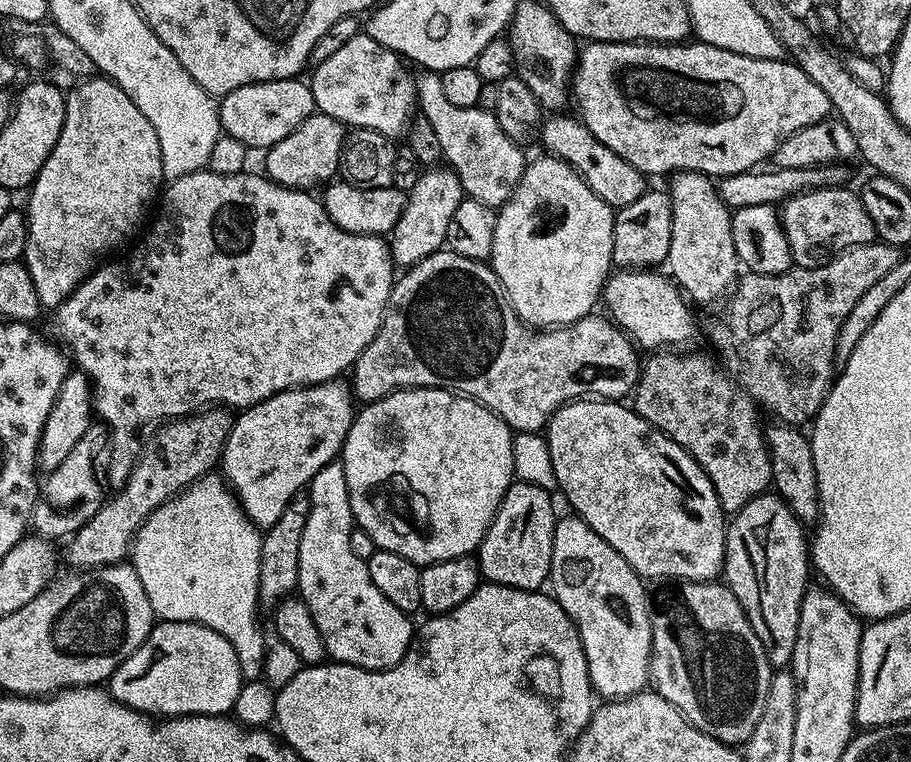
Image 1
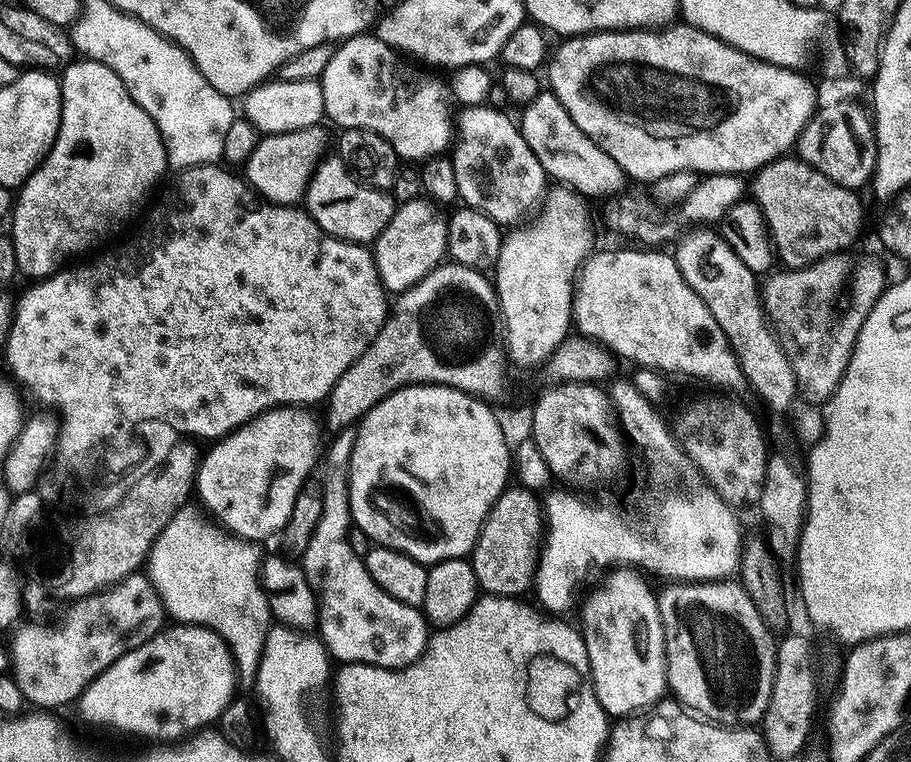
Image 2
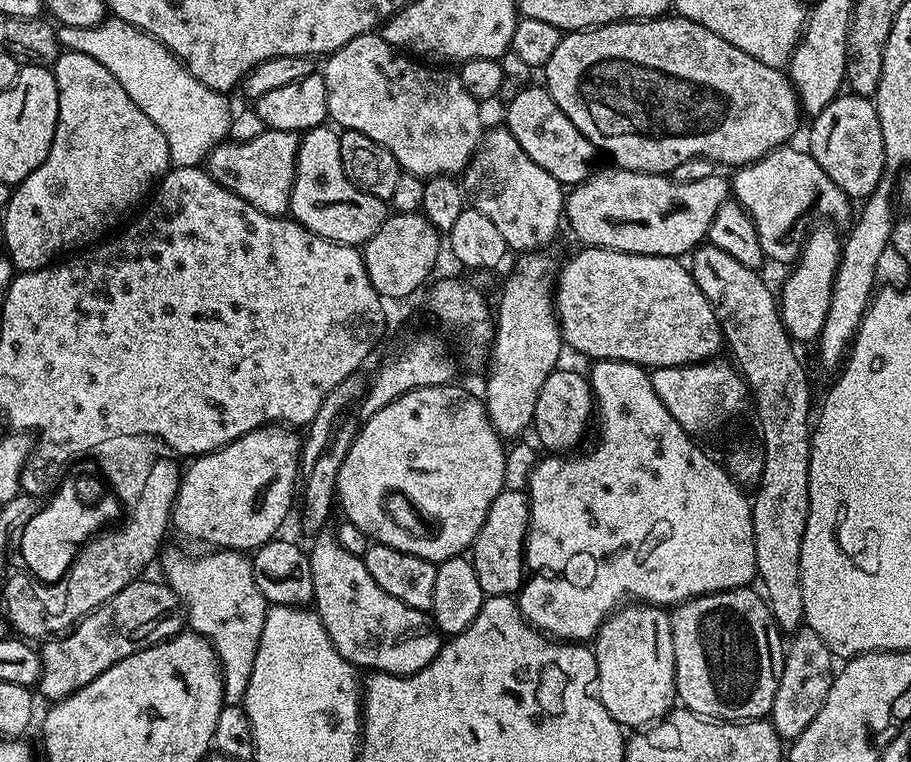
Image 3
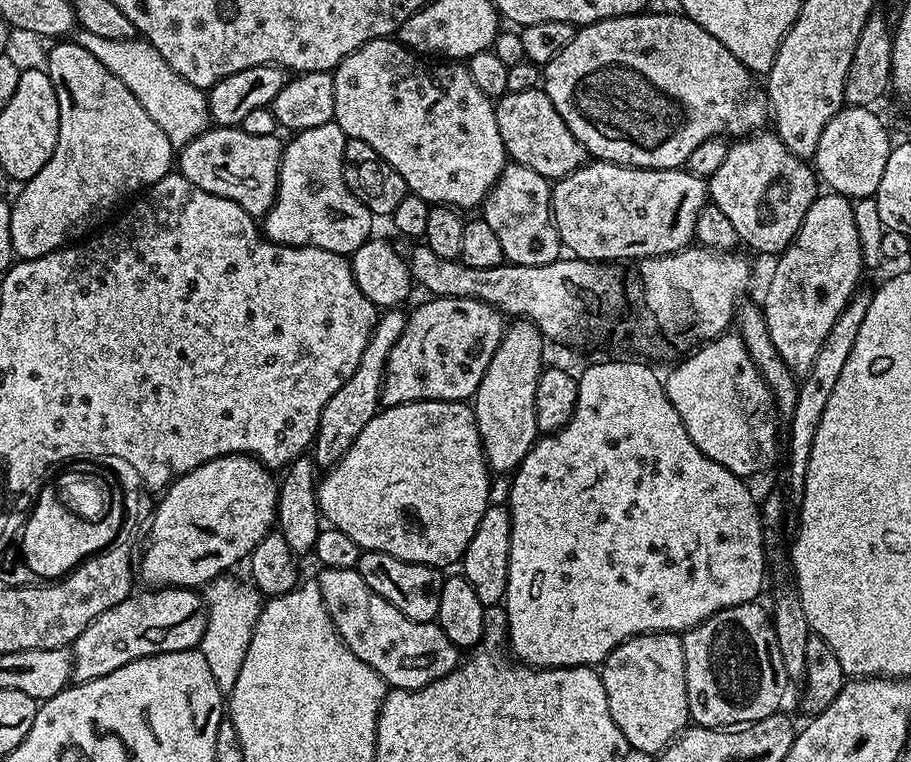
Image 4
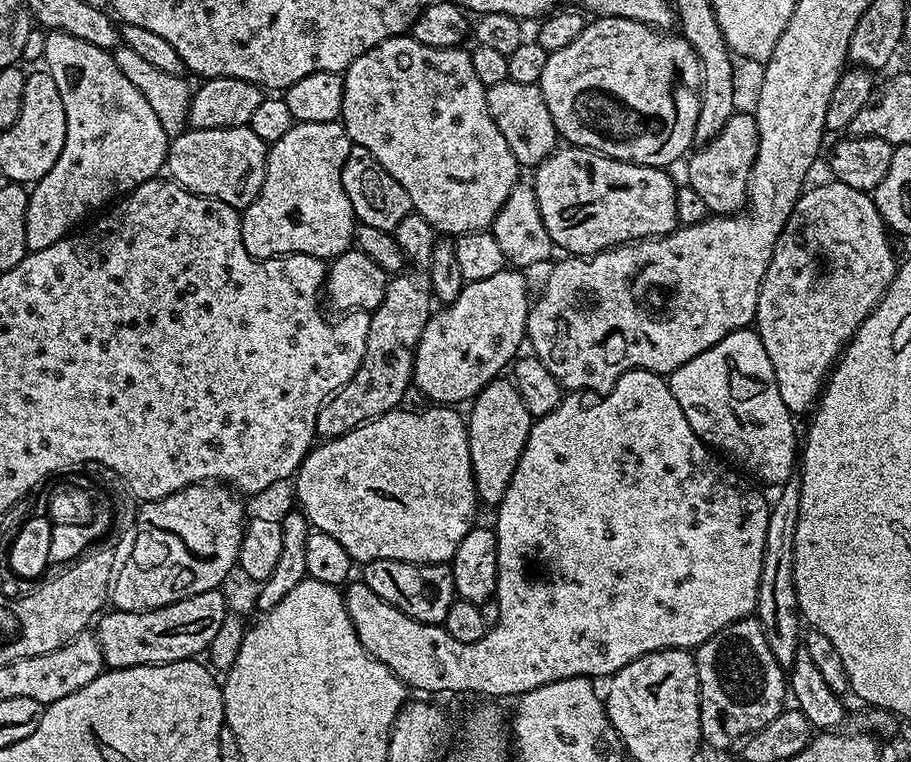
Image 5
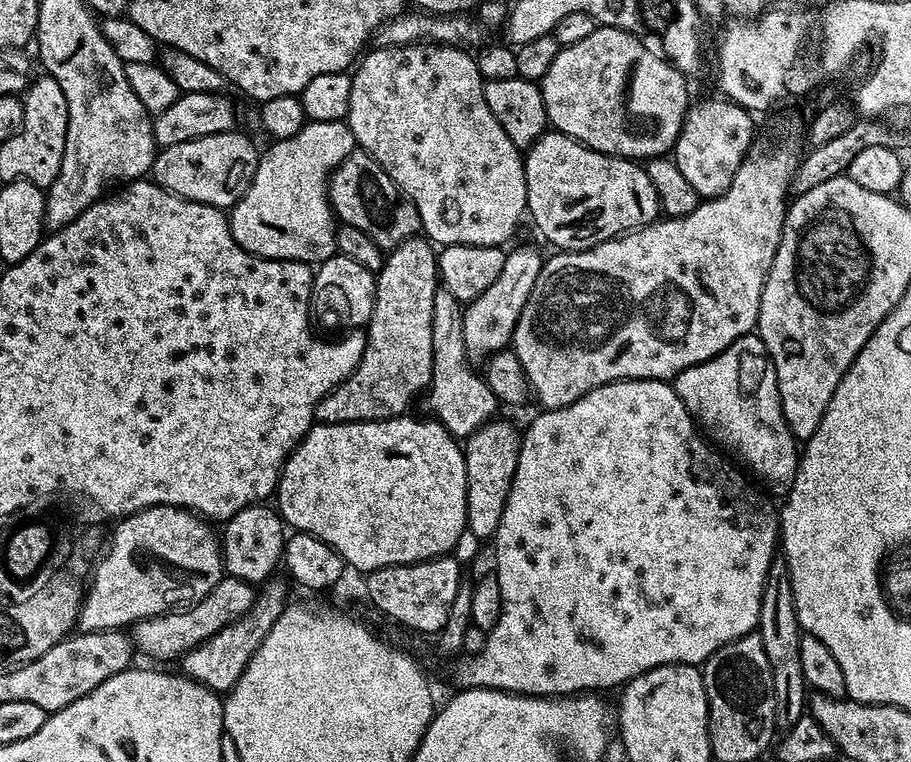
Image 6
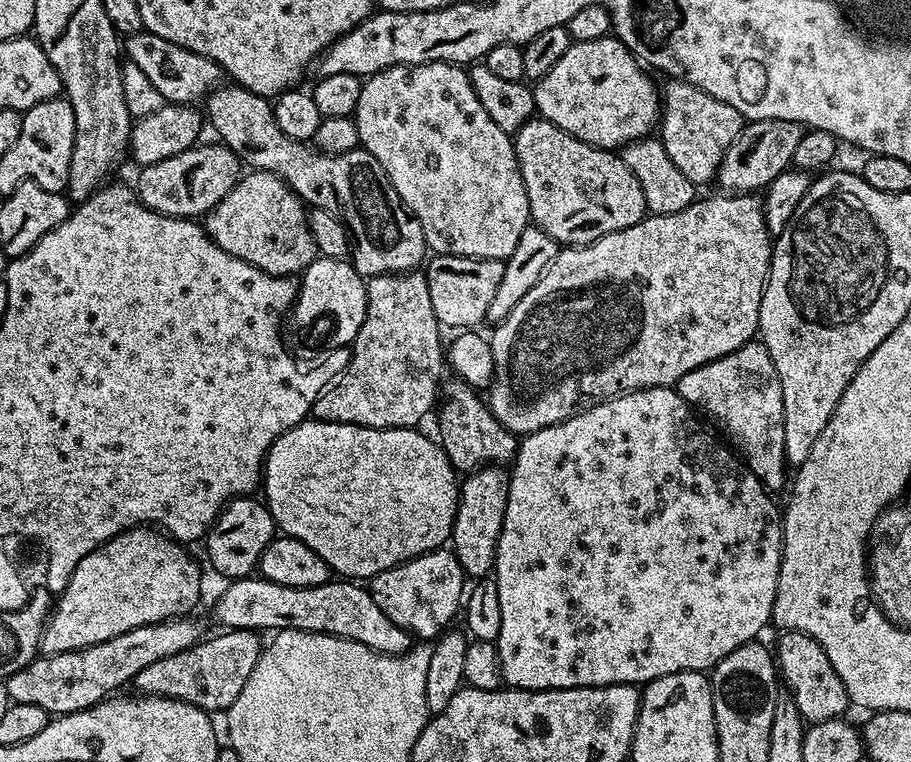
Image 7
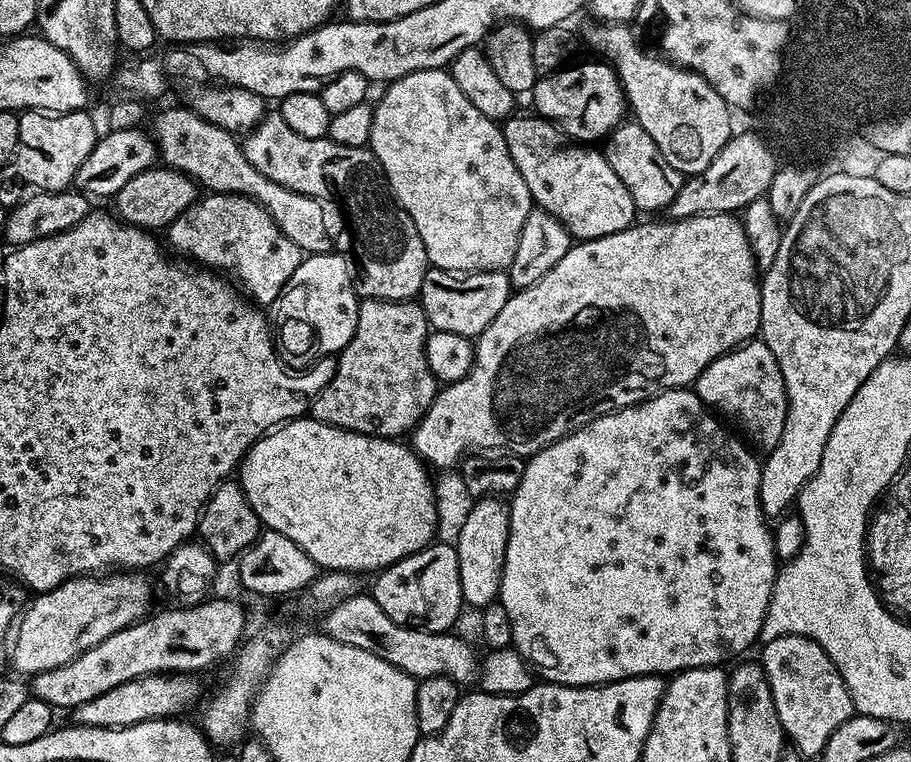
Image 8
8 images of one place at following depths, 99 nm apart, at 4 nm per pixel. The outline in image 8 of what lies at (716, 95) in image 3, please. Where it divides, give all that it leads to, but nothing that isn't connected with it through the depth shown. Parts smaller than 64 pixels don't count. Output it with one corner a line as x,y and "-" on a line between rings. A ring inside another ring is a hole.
592,59
596,60
588,60
585,64
572,62
552,75
539,77
530,93
536,107
533,109
576,142
603,141
626,116
624,87
616,77
615,68
603,59

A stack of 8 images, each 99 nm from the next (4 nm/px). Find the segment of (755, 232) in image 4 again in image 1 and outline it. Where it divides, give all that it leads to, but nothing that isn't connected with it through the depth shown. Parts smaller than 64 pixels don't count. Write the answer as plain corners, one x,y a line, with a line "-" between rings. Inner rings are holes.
851,187
814,188
799,196
789,196
782,204
782,223
788,245
792,251
791,263
798,268
816,268
820,264
827,264
833,256
847,252
849,248
857,248
859,244
870,244
877,239
876,224
866,214
859,195
851,192

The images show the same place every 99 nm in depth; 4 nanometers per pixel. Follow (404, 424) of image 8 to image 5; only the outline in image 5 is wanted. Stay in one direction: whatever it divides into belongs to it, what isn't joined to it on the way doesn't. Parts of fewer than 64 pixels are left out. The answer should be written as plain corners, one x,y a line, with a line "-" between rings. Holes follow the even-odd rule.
413,211
402,222
398,222
395,238
405,257
420,267
420,272
405,270
393,275
388,281
388,288
379,306
370,313
370,334
366,338
366,354
350,382
340,389
328,403
318,410
316,434
321,441
333,440
344,436
350,430
385,416
388,412
401,407
400,399
407,394
412,384
412,367
422,330
434,311
432,283
427,269
430,254
438,239
435,228

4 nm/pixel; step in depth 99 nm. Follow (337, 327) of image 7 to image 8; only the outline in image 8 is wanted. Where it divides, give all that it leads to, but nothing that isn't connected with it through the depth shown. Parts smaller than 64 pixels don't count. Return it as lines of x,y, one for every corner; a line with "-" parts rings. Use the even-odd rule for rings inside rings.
335,251
323,252
317,256
305,255
300,261
298,270
290,274
286,286
280,291
280,297
270,305
270,324
274,329
274,343
281,360
293,370
303,370
308,367
310,358
336,356
348,345
358,326
359,309
360,300
352,285
350,270
343,256

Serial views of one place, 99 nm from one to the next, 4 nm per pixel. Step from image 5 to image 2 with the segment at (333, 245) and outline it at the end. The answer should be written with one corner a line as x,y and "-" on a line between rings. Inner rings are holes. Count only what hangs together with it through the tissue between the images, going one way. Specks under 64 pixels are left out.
336,154
329,155
321,161
311,182
308,183
306,193
308,215
314,218
314,222
318,222
318,226
327,236
336,236
339,240
371,245
380,237
397,207
397,201
387,191
367,188
365,184
360,183

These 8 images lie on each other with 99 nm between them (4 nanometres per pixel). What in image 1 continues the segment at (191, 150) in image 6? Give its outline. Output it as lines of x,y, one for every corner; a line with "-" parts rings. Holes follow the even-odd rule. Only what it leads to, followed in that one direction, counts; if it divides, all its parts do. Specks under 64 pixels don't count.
313,115
295,131
286,134
282,142
278,142
263,153
265,168
263,171
267,179
273,184
280,184
283,188
312,190
315,184
323,185
337,175
345,135
343,125
337,124
334,118

